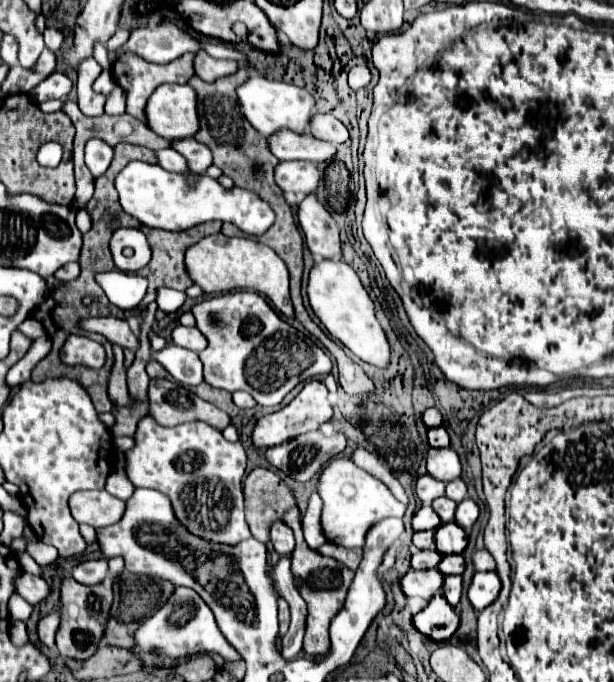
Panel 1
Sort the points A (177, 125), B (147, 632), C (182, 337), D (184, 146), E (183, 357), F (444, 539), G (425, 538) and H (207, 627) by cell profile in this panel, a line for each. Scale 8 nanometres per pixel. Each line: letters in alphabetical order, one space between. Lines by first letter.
A
B H
C
D
E
F
G

